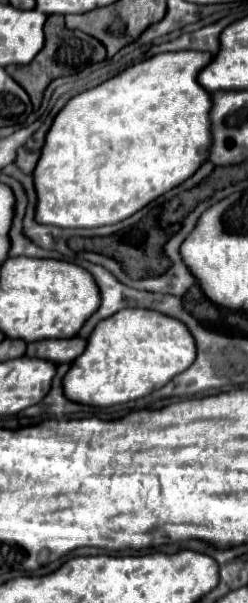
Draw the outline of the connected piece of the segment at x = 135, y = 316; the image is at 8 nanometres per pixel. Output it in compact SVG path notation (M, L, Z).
M122 309L122 313L94 327L84 353L74 359L64 375L62 389L66 399L74 403L96 407L128 403L164 387L172 377L188 369L194 359L196 345L182 321L150 309Z

